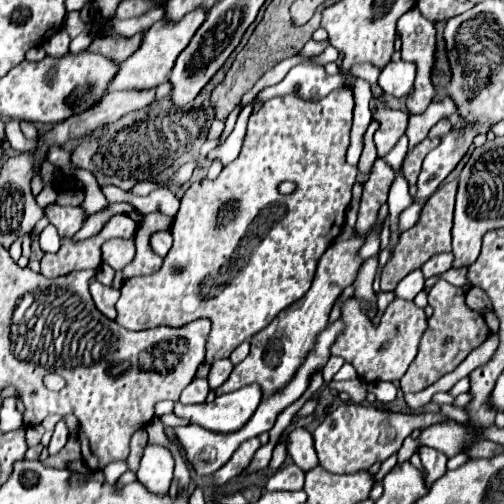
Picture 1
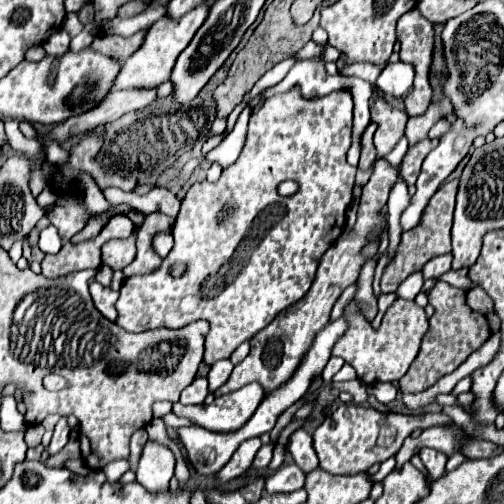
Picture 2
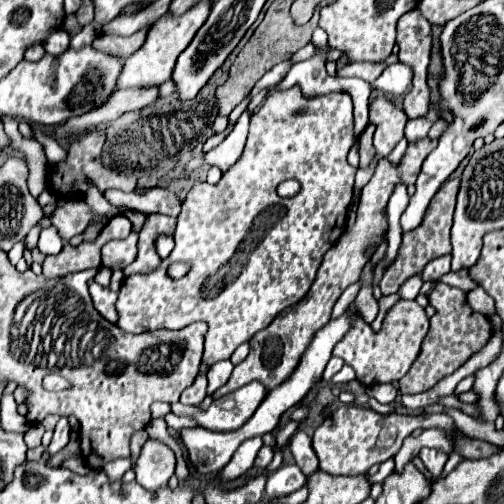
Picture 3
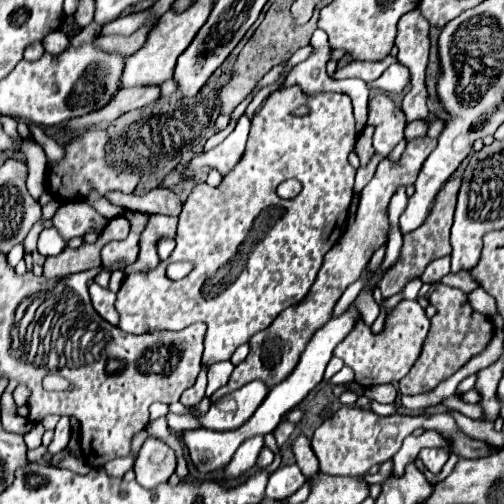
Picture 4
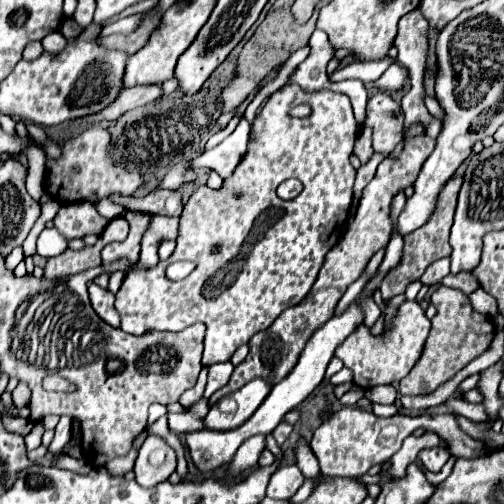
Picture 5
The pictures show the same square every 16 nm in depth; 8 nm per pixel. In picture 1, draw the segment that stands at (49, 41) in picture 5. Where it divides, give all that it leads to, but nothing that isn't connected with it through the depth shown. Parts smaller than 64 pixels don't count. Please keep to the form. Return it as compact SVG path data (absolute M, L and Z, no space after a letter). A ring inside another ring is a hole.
M60 30L56 34L52 34L46 42L44 42L44 50L48 56L64 56L68 52L68 44L70 44L70 36L66 30Z

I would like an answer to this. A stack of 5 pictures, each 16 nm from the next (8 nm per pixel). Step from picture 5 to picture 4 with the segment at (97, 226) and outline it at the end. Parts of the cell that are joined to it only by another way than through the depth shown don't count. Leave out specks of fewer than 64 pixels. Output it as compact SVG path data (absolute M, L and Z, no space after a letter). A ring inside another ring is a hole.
M79 200L76 202L67 202L63 208L58 208L57 213L52 218L52 224L56 230L66 238L74 236L84 236L88 232L102 232L104 226L108 224L106 218L102 218L88 202ZM68 214L68 216L66 216Z

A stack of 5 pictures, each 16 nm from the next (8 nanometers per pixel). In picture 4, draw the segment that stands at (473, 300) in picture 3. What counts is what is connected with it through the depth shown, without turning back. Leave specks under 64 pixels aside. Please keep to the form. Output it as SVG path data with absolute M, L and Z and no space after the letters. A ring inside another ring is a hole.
M476 288L470 296L468 296L472 308L476 312L482 312L486 316L494 316L496 314L496 300L492 300L490 294L486 294L482 288Z

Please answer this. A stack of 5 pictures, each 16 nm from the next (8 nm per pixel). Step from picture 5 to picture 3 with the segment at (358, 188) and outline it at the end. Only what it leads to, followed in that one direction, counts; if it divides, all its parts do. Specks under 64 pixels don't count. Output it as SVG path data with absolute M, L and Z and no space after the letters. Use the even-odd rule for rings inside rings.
M374 156L374 160L370 162L368 168L358 168L358 172L356 172L356 184L354 184L356 190L362 190L362 188L370 182L370 178L372 178L372 174L374 174L374 168L376 168L376 164L380 162L380 158L382 158L382 156Z

